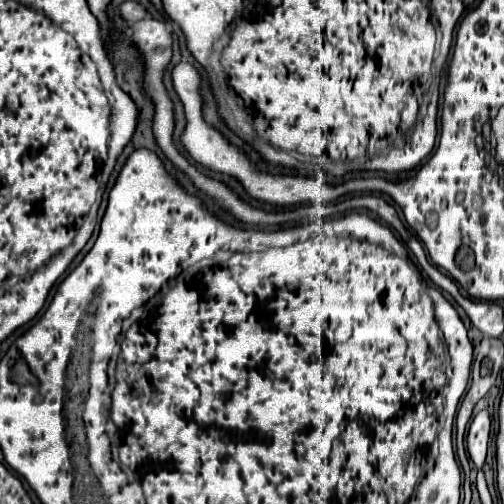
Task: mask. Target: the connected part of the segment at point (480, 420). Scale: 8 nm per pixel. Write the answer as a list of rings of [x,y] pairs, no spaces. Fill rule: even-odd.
[[[480,411],[472,419],[470,431],[468,431],[468,455],[474,461],[474,465],[478,467],[478,471],[486,459],[488,439],[490,439],[490,415],[488,415],[488,411]]]

